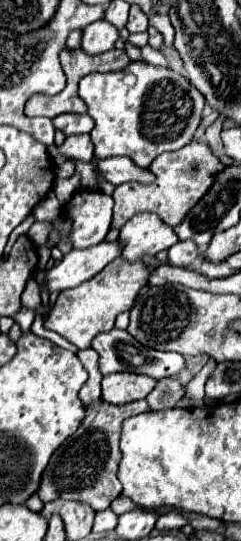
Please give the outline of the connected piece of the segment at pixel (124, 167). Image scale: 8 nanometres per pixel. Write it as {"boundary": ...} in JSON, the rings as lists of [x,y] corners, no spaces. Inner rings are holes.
{"boundary":[[[123,157],[99,159],[97,169],[101,171],[103,179],[109,181],[111,185],[115,185],[115,187],[121,185],[121,183],[127,183],[127,181],[141,181],[141,183],[153,181],[151,171],[135,167],[135,163],[131,163],[129,159],[123,159]]]}

